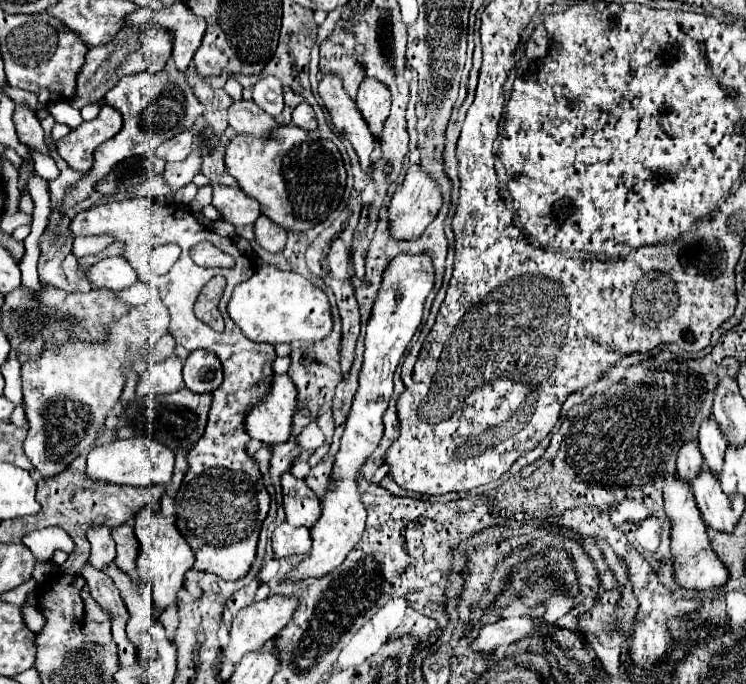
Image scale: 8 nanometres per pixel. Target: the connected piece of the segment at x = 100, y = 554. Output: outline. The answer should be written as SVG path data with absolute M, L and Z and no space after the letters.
M94 527L88 531L88 541L92 545L92 553L88 563L96 569L104 569L108 561L114 561L116 549L114 549L114 539L110 537L108 527Z

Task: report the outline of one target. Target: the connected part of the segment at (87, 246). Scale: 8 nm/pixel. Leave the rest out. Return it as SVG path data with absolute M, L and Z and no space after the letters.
M104 233L104 235L90 235L90 237L76 237L74 239L74 253L76 257L84 255L94 255L106 249L110 243L114 243L114 237Z

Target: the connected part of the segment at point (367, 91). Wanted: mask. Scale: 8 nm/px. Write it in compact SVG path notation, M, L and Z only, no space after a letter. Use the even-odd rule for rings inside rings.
M366 77L360 83L358 95L356 95L356 105L366 119L372 135L380 135L384 121L390 113L390 93L386 85L380 85L380 81Z

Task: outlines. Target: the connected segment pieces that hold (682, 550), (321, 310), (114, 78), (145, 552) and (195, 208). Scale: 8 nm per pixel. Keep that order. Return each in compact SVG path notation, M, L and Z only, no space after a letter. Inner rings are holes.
M676 475L668 477L664 481L664 509L670 519L670 547L672 547L672 569L674 569L674 581L688 589L688 591L718 591L722 589L730 573L726 565L718 559L716 551L712 549L710 537L706 533L706 525L700 517L700 511L696 509L696 501L692 497L692 489L680 481Z
M262 265L248 281L236 285L228 313L248 339L270 345L292 341L314 343L322 341L332 331L332 311L326 293L302 275L282 271L274 265Z
M134 25L124 27L116 35L114 41L108 45L92 47L86 53L86 63L82 65L78 77L76 77L76 93L70 99L70 105L76 109L82 109L84 105L98 103L104 99L104 95L126 75L136 75L144 71L162 71L172 55L172 33L168 29L160 29L160 25Z
M142 509L134 519L134 533L140 541L140 553L136 559L136 575L142 581L140 585L150 591L152 603L158 611L178 605L178 593L184 589L186 573L194 565L194 553L186 539L178 533L176 517L162 517L152 509Z
M209 185L203 186L199 189L196 197L190 203L190 209L194 215L199 215L204 205L211 204L212 193L212 187Z

